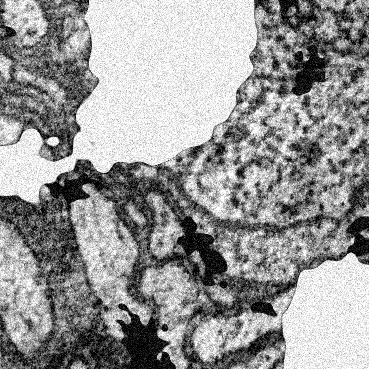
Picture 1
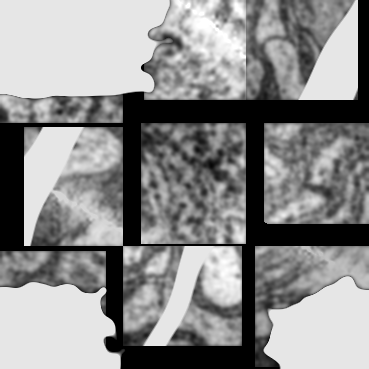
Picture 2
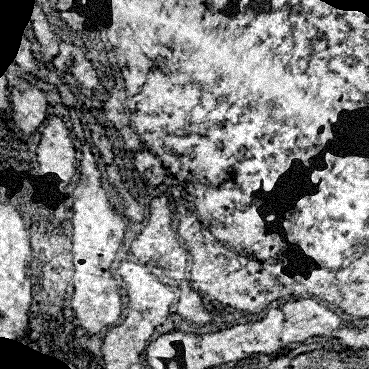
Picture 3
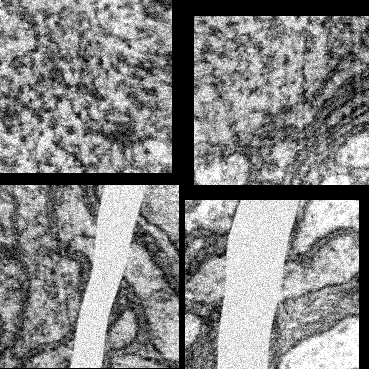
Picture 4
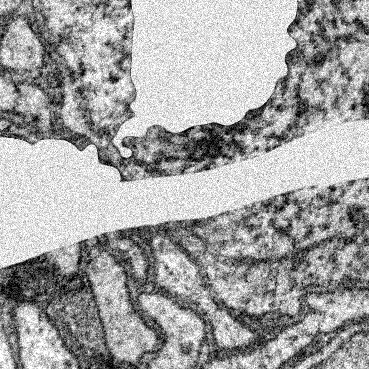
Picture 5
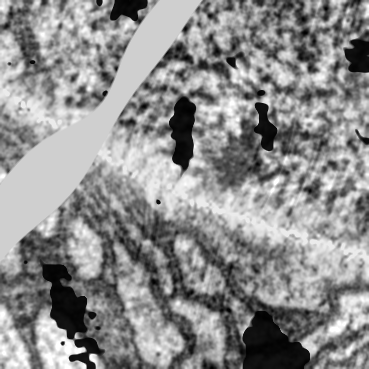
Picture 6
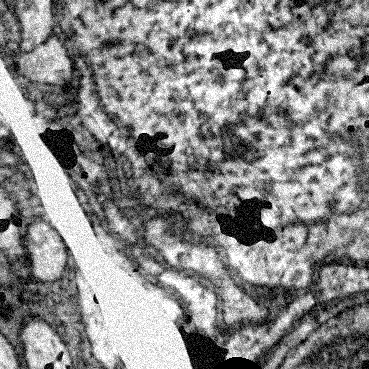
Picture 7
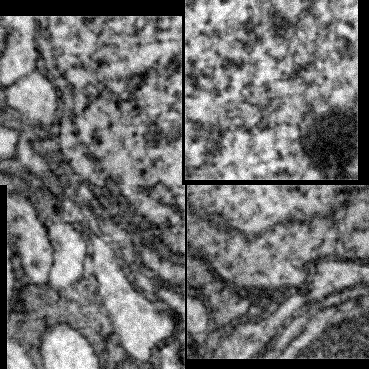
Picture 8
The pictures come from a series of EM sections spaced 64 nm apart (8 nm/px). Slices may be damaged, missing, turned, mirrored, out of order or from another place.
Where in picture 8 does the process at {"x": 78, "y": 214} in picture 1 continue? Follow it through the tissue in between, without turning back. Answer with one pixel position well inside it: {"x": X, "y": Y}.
{"x": 139, "y": 323}

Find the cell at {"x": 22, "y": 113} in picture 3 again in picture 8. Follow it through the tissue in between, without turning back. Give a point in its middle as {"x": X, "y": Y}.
{"x": 31, "y": 237}

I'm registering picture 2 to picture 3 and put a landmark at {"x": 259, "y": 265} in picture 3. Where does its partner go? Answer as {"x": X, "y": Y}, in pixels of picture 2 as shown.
{"x": 102, "y": 104}

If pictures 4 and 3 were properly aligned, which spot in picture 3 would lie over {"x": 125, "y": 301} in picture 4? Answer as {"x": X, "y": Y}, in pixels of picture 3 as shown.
{"x": 221, "y": 323}

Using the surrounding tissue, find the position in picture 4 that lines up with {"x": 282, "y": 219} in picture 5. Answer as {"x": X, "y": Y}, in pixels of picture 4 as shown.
{"x": 167, "y": 78}

